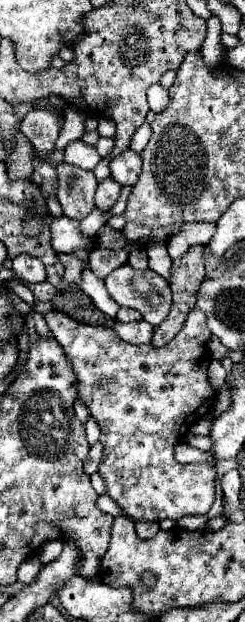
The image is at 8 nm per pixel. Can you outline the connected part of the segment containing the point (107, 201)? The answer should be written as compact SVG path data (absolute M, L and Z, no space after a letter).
M112 177L100 181L100 183L98 183L96 197L94 197L94 199L96 199L96 207L100 207L100 209L110 209L110 207L116 203L116 199L118 199L120 189L122 189L122 185L120 185L118 181L114 181Z

